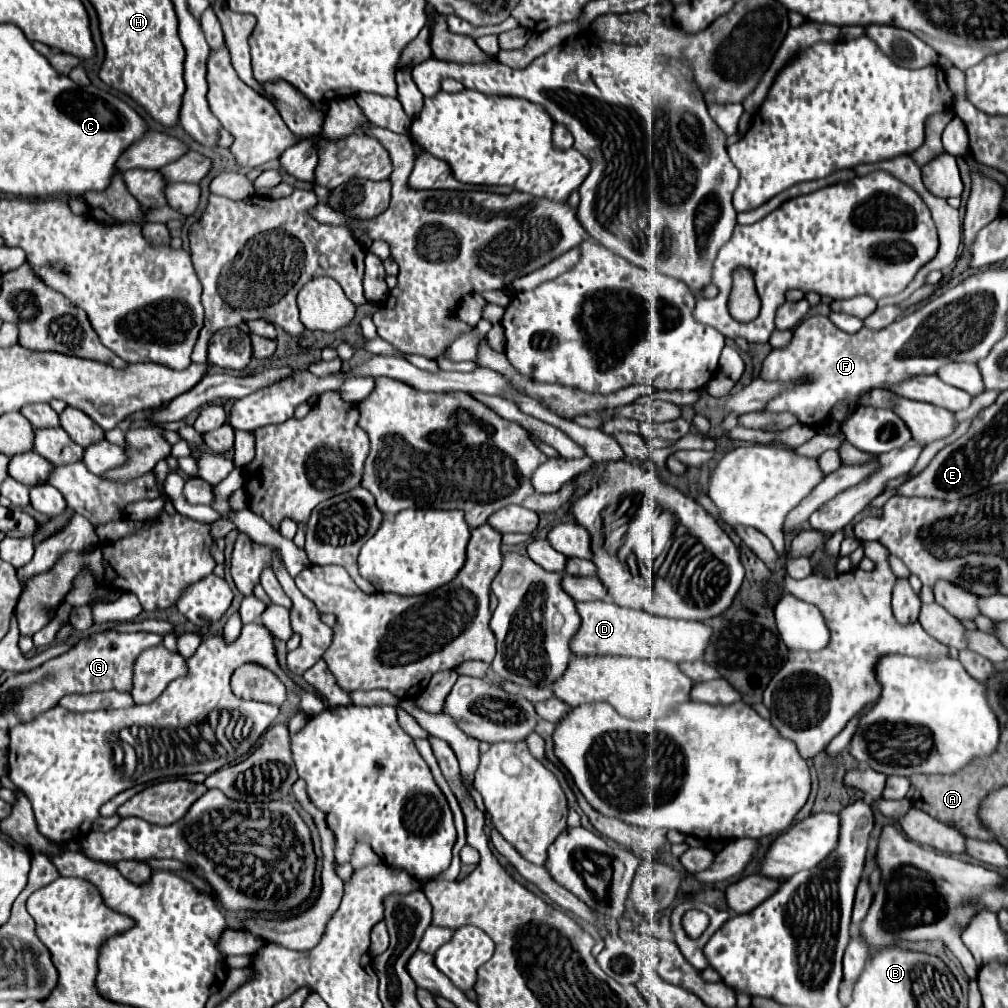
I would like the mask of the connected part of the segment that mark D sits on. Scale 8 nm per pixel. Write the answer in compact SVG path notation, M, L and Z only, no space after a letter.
M606 591L606 599L596 599L590 603L576 603L582 625L578 633L570 639L572 653L578 655L626 655L626 657L644 657L644 659L668 659L672 663L698 661L704 655L704 649L710 641L712 629L700 621L668 619L650 615L646 611L624 609L614 605Z

